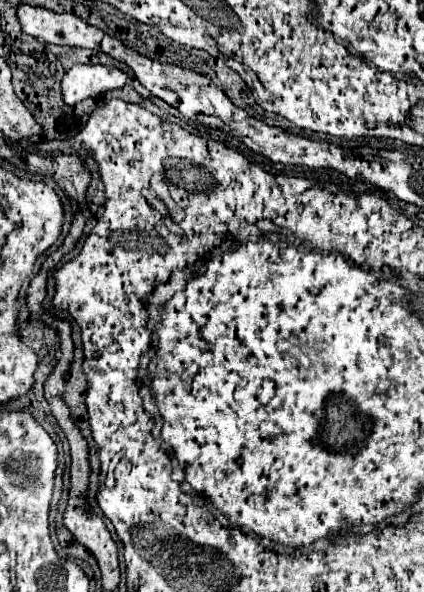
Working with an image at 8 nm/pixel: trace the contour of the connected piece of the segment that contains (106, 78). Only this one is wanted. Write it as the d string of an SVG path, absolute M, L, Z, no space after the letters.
M90 64L74 66L62 78L62 98L66 104L78 104L86 98L104 94L108 90L122 88L128 82L128 74L114 66Z

